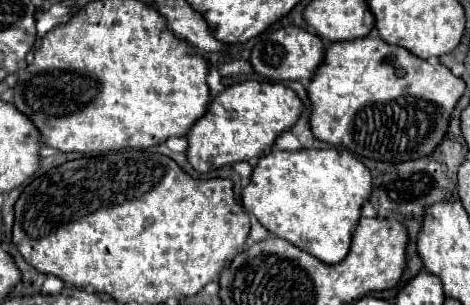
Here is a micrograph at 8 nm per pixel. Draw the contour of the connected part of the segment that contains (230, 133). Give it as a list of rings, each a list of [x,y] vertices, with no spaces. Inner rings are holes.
[[[244,81],[226,87],[220,95],[214,97],[214,101],[208,107],[208,113],[194,123],[194,127],[188,131],[188,161],[198,173],[208,173],[224,165],[232,165],[238,161],[250,161],[254,157],[264,155],[268,149],[276,145],[276,139],[284,133],[290,131],[296,121],[300,119],[304,111],[302,99],[290,89],[280,83],[260,83],[260,81]]]

